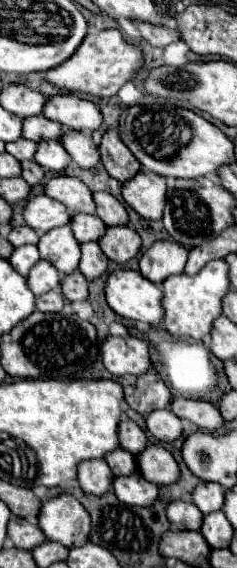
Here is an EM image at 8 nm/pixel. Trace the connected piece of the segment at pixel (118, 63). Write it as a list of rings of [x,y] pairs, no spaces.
[[[106,29],[106,31],[102,31],[102,35],[86,35],[84,41],[80,43],[80,49],[76,53],[72,53],[72,57],[68,57],[68,61],[64,61],[64,65],[58,65],[56,69],[48,69],[48,73],[40,73],[40,75],[42,75],[44,81],[48,81],[50,85],[54,85],[54,87],[58,87],[62,91],[96,95],[96,97],[114,97],[124,83],[134,79],[134,73],[140,67],[142,67],[142,51],[140,51],[140,47],[126,43],[118,29]]]

